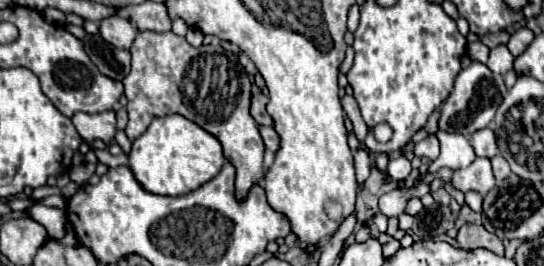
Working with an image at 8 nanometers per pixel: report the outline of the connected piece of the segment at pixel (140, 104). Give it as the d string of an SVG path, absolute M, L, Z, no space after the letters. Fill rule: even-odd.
M138 32L130 52L132 68L124 78L130 116L128 138L136 140L158 116L182 114L220 140L224 156L236 168L236 194L244 198L250 186L260 180L264 142L258 134L258 124L250 116L250 78L238 56L226 52L220 44L194 48L174 32Z

